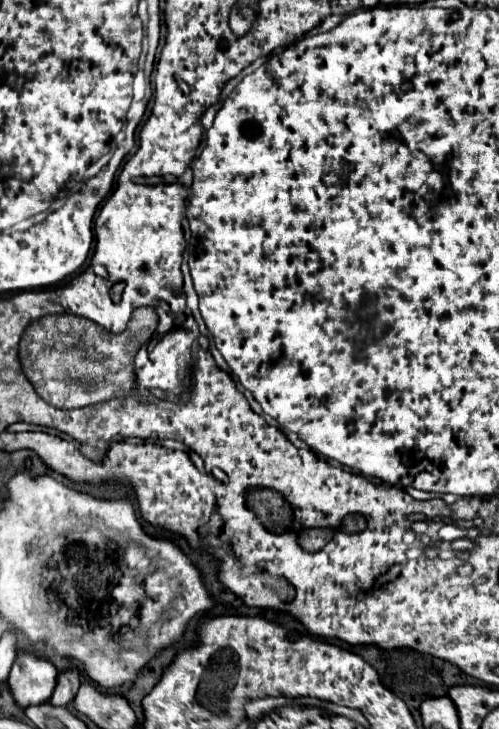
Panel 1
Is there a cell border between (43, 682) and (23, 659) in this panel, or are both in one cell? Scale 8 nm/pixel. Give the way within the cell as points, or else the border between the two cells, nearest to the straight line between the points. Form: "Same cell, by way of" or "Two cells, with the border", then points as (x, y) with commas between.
Same cell, by way of (36, 670)

